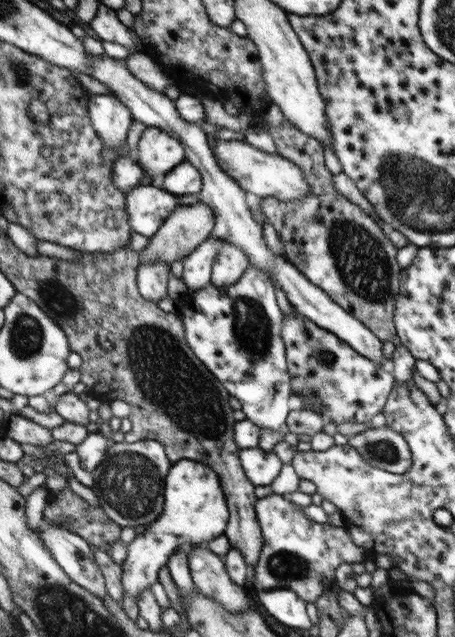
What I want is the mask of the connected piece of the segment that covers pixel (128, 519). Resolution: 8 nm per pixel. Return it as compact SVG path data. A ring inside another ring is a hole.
M142 438L134 442L114 442L107 449L103 461L91 471L94 484L91 489L97 496L103 512L109 520L121 527L145 526L157 520L163 514L166 477L171 463L166 456L166 448L159 440Z

